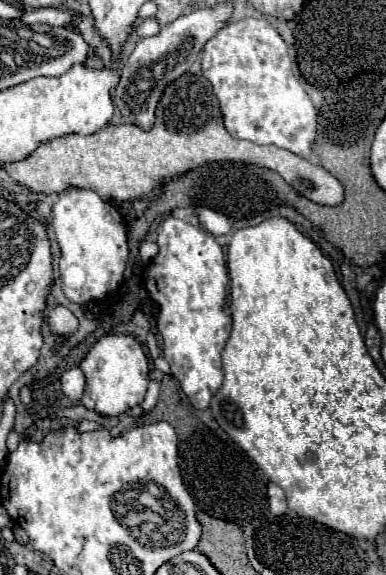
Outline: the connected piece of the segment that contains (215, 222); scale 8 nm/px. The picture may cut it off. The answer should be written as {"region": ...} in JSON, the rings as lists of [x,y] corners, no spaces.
{"region":[[[198,208],[198,218],[204,224],[204,228],[208,232],[212,232],[214,236],[230,232],[230,222],[228,222],[228,218],[224,214],[218,214],[218,212],[210,210],[210,208]]]}

